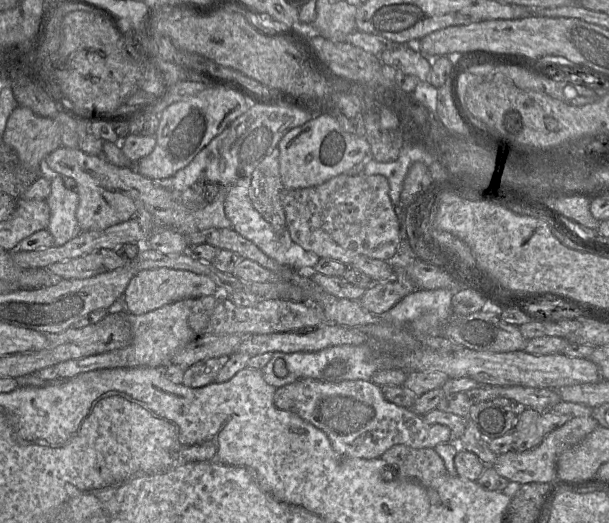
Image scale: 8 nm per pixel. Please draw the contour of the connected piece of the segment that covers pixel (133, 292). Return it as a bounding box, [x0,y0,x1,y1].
[123,268,219,315]

